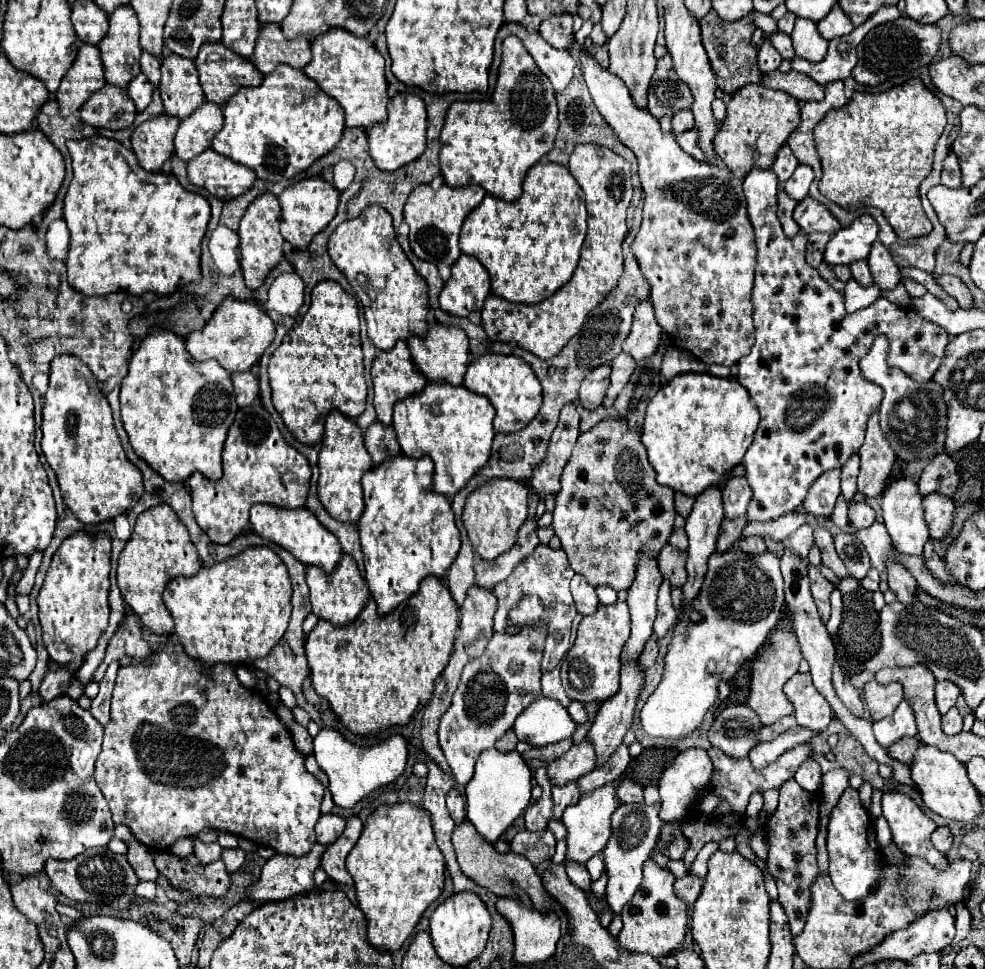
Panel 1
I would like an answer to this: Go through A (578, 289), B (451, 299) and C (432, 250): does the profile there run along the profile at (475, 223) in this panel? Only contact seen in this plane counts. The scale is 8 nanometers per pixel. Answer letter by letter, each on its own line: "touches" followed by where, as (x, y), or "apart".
A: touches (579, 255)
B: touches (483, 266)
C: touches (463, 223)

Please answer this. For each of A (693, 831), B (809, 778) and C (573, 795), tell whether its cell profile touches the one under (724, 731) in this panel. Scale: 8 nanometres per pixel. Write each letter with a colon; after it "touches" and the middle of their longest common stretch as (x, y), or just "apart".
A: touches (729, 755)
B: apart
C: apart

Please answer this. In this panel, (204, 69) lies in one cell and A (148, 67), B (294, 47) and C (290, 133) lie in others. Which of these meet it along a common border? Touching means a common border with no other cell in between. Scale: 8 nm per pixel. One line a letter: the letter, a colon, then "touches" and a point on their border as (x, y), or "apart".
A: apart
B: touches (257, 68)
C: touches (245, 86)

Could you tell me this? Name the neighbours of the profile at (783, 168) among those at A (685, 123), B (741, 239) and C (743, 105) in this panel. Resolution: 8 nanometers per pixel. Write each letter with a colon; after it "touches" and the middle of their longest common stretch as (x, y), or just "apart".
A: apart
B: apart
C: touches (776, 154)

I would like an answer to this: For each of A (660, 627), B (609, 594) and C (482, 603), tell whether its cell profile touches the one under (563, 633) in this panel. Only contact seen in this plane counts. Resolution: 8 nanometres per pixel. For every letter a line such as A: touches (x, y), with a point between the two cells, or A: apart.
A: apart
B: apart
C: touches (495, 611)

